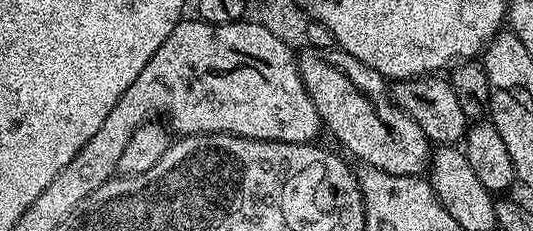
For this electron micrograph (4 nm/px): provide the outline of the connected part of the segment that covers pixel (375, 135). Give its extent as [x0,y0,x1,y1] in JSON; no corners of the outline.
[298,45,433,176]

